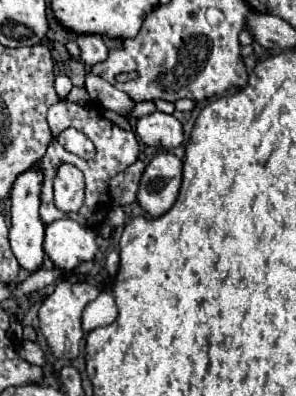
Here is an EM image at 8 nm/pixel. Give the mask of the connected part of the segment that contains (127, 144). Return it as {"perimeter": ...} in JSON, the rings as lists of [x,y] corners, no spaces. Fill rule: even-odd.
{"perimeter":[[[61,99],[59,103],[51,105],[49,107],[49,113],[47,113],[47,121],[49,121],[49,129],[51,129],[51,135],[53,135],[53,141],[49,143],[49,149],[47,153],[41,157],[41,169],[45,173],[45,183],[43,183],[43,193],[41,193],[41,221],[45,225],[57,221],[57,219],[63,219],[63,217],[69,217],[69,219],[75,219],[79,221],[81,225],[85,227],[95,227],[95,217],[97,213],[101,211],[101,207],[109,201],[109,181],[111,177],[115,177],[117,173],[125,171],[131,163],[137,161],[139,157],[139,141],[135,137],[135,133],[125,133],[123,129],[115,127],[113,121],[105,119],[99,111],[97,105],[77,105],[77,103],[71,103],[71,101],[65,101]],[[67,127],[75,127],[77,131],[85,133],[93,145],[95,145],[95,157],[93,159],[81,159],[69,151],[65,151],[59,143],[57,143],[57,135],[61,131],[65,131]],[[63,163],[71,163],[75,165],[77,169],[83,171],[85,175],[85,185],[87,185],[87,195],[85,195],[85,203],[81,207],[81,211],[77,213],[63,213],[59,211],[55,205],[53,205],[53,177],[55,177],[55,169],[57,165],[63,165]]]}

